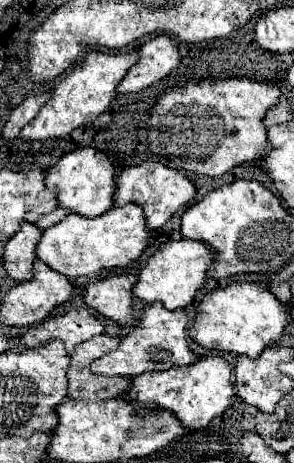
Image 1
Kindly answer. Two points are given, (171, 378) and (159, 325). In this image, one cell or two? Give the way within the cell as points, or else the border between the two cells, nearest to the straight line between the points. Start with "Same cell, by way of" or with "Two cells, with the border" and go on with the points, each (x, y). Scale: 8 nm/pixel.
Two cells, with the border (133, 378), (147, 372), (165, 371), (175, 366), (188, 366), (195, 363), (199, 358)

